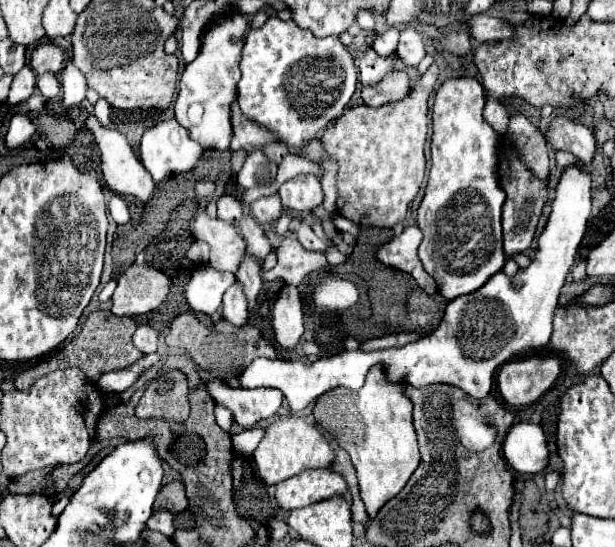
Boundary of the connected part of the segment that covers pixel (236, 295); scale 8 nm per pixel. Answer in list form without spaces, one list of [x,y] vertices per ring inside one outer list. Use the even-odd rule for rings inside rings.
[[[235,283],[231,285],[231,289],[227,289],[223,297],[223,319],[227,319],[233,327],[243,327],[247,325],[247,317],[249,317],[249,311],[247,311],[243,287]]]

